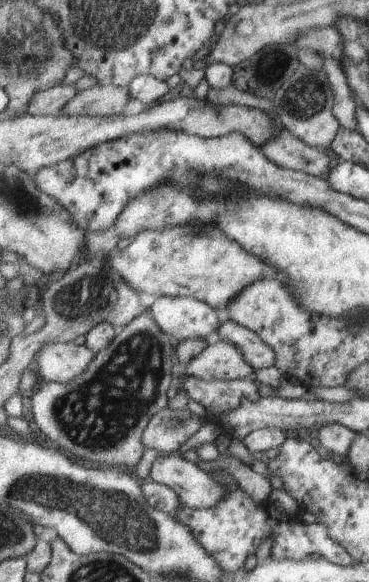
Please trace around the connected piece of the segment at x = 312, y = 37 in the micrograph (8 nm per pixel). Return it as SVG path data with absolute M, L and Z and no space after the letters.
M329 26L329 27L322 27L319 29L314 29L311 31L307 31L306 33L302 33L297 40L296 48L302 47L303 49L314 49L315 51L318 51L322 56L331 56L338 62L338 65L340 68L343 67L341 66L341 60L343 59L343 40L341 37L341 34L338 32L338 29L334 26Z

